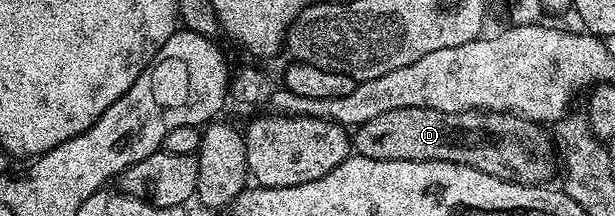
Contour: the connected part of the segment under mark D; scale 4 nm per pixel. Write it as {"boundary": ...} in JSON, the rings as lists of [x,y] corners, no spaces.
{"boundary":[[[397,108],[393,112],[381,112],[381,116],[373,116],[373,120],[365,120],[365,124],[354,127],[350,135],[351,149],[355,154],[365,156],[369,160],[409,160],[410,162],[458,162],[460,166],[471,166],[486,174],[492,174],[494,178],[506,178],[508,182],[522,182],[524,184],[543,184],[551,173],[556,173],[557,151],[550,133],[547,134],[542,125],[532,122],[517,114],[504,114],[502,112],[488,112],[485,110],[466,110],[450,114],[449,112],[437,112],[433,108]]]}

